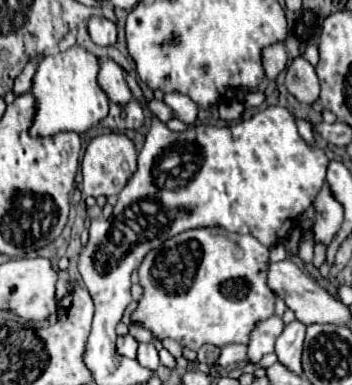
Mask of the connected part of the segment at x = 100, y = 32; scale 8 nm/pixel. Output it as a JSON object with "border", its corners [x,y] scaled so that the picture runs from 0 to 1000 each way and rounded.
{"border":[[[259,44],[247,60],[264,112],[276,117],[327,117],[332,112],[332,65],[298,44]]]}

